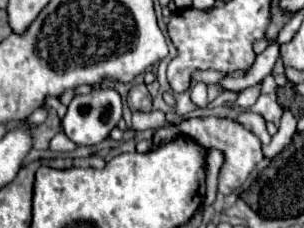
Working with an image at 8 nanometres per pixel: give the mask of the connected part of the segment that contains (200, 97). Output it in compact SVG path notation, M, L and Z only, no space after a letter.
M199 81L193 89L191 89L191 99L197 107L207 107L207 85L203 81Z

